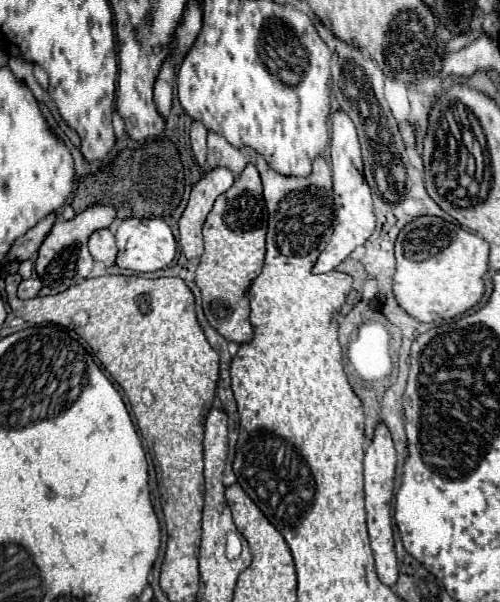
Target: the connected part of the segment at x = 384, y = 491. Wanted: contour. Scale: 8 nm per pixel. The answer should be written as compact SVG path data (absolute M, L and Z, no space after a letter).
M379 424L375 428L375 436L371 440L371 446L367 448L364 458L364 493L365 508L367 508L367 528L369 528L369 540L371 540L371 550L375 556L375 566L377 566L377 576L383 584L393 586L397 582L397 558L395 558L395 548L393 548L393 528L391 528L391 508L389 502L393 498L393 478L395 478L395 466L397 466L397 456L393 448L391 434L385 424Z

